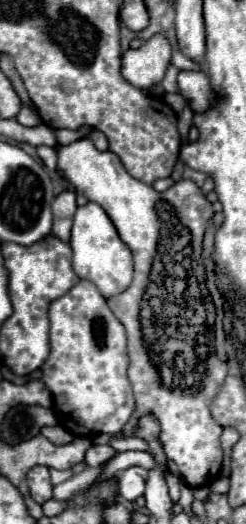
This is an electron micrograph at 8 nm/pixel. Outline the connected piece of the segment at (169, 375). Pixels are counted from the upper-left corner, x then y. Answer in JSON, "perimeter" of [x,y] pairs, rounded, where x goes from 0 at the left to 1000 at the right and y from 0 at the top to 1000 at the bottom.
{"perimeter":[[[321,263],[264,279],[232,275],[224,290],[232,321],[256,328],[264,340],[280,340],[280,347],[321,370],[337,370],[370,385],[394,385],[443,408],[492,458],[533,473],[549,496],[541,542],[500,561],[435,573],[443,588],[516,630],[516,664],[533,687],[524,725],[541,733],[541,752],[557,763],[557,782],[541,786],[500,824],[533,824],[565,794],[622,786],[654,805],[654,844],[671,866],[720,885],[744,916],[776,931],[850,924],[882,912],[907,882],[907,859],[890,844],[898,813],[858,802],[850,771],[923,718],[923,691],[898,691],[874,679],[874,584],[858,580],[858,565],[833,550],[833,523],[809,504],[825,443],[841,420],[866,412],[858,385],[776,344],[728,344],[687,363],[638,366],[622,355],[581,351],[524,328],[508,328],[508,317],[492,313],[476,294],[459,294],[451,286],[402,290],[362,263]]]}

